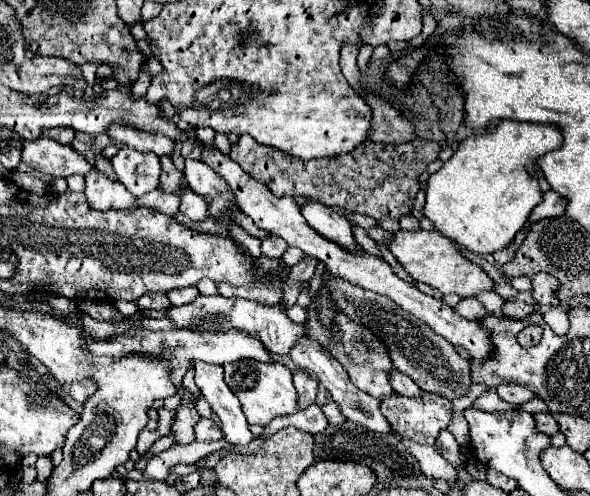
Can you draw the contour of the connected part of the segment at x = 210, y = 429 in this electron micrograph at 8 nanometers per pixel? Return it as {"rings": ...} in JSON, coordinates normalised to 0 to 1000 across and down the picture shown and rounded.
{"rings":[[[342,843],[339,855],[332,855],[332,887],[336,891],[363,891],[373,883],[376,883],[376,871],[363,847]]]}

